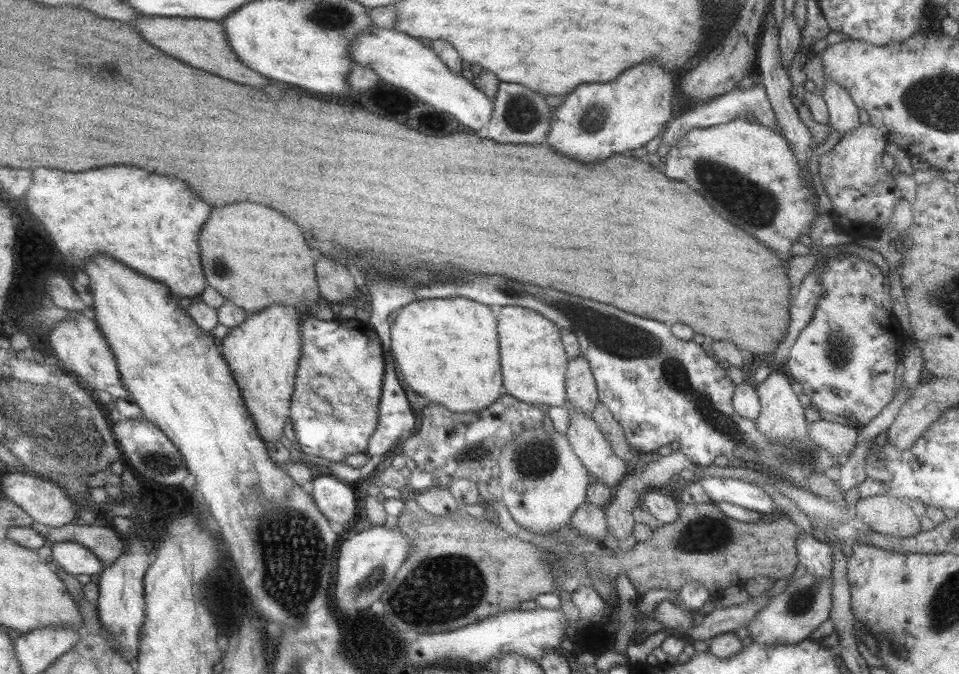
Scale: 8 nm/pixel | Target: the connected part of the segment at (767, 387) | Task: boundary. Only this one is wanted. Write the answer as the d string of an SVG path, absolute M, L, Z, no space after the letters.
M773 371L758 385L754 385L760 411L755 418L756 429L773 442L790 442L808 436L808 423L804 417L804 407L799 403L797 394L791 391L791 379L781 372Z

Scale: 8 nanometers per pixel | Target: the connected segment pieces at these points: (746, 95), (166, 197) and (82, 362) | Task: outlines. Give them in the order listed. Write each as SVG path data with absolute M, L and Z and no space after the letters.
M755 79L755 84L749 89L733 89L708 101L696 104L693 108L679 114L678 117L674 117L673 122L669 122L667 129L661 133L660 144L673 146L681 140L681 136L684 136L690 130L694 130L694 128L707 128L716 124L725 124L737 117L749 118L754 122L773 128L777 133L781 132L780 126L776 124L774 114L771 112L765 89Z
M105 166L87 172L67 172L57 168L37 168L33 188L27 194L31 212L47 226L55 244L65 256L75 256L81 264L93 254L107 252L121 262L137 268L141 274L151 276L169 287L178 298L199 296L207 288L207 278L201 262L201 230L209 220L213 206L197 196L187 182L153 174L137 166Z
M75 311L75 315L59 321L50 327L52 349L61 360L62 366L79 376L92 392L104 390L111 394L112 398L122 398L132 402L132 396L128 388L125 388L117 357L109 347L109 341L105 333L100 329L100 324L92 317L92 314Z

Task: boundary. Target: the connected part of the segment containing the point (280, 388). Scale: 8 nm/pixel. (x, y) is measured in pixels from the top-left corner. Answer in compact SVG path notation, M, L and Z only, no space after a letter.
M275 304L261 314L253 312L242 326L231 329L222 346L224 359L228 360L233 376L243 391L261 438L265 442L281 440L292 416L292 398L303 350L303 331L297 310Z

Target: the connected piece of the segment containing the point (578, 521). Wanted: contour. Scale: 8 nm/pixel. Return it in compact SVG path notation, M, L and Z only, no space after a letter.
M585 501L574 510L569 525L586 538L601 541L607 526L604 509Z

